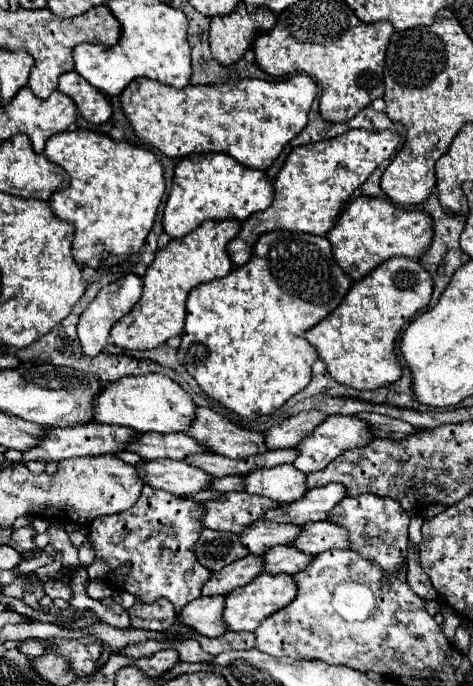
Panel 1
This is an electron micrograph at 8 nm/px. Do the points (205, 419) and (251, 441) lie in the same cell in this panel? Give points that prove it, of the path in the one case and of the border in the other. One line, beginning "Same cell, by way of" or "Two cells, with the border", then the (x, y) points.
Same cell, by way of (225, 434)

